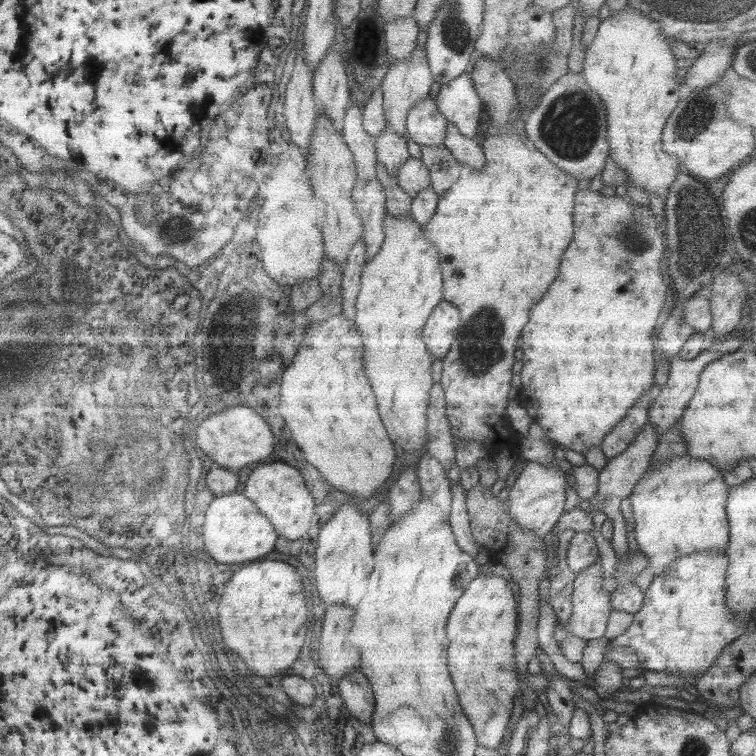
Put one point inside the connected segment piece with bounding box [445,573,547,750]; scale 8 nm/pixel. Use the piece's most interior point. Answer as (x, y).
(485, 614)

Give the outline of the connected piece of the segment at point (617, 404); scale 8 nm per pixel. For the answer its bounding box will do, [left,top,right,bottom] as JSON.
[515,189,669,454]

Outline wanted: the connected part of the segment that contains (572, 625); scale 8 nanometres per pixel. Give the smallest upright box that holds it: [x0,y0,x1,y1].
[565,558,610,640]

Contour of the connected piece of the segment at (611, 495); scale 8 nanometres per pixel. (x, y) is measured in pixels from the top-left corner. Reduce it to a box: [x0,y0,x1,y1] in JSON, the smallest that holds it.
[582,423,657,552]

